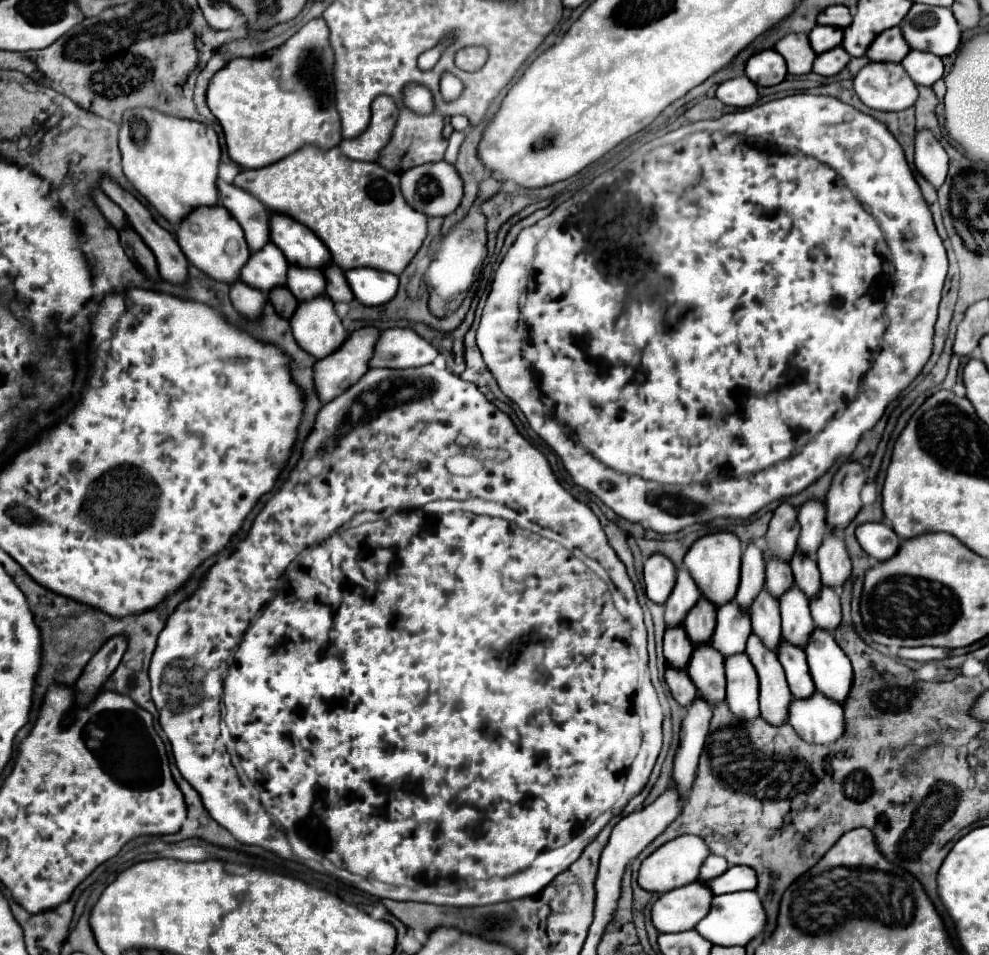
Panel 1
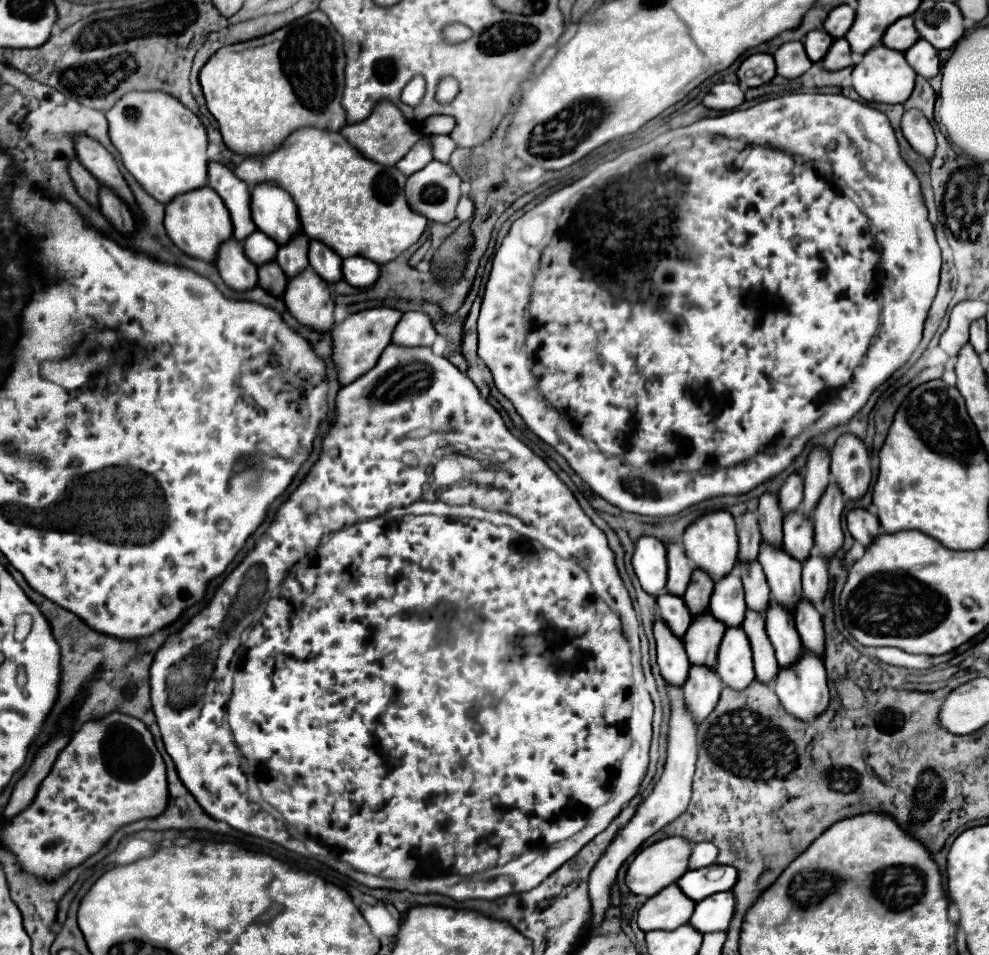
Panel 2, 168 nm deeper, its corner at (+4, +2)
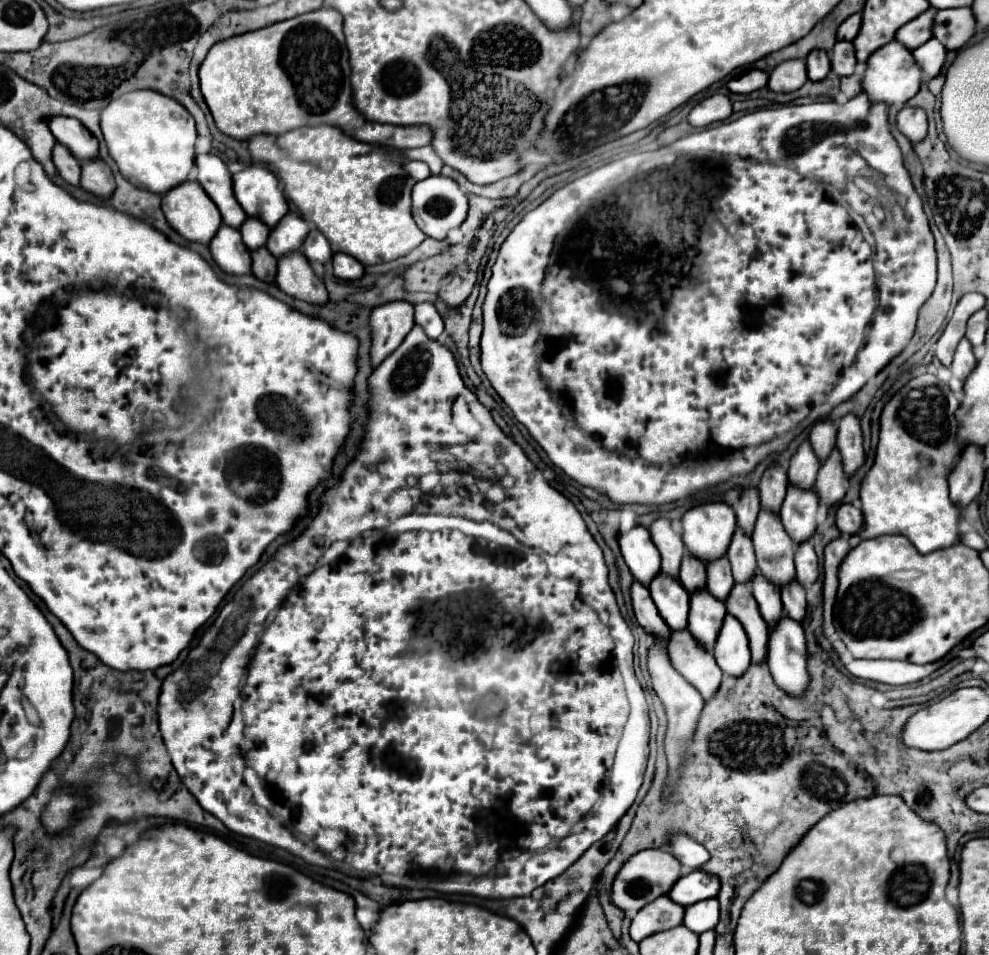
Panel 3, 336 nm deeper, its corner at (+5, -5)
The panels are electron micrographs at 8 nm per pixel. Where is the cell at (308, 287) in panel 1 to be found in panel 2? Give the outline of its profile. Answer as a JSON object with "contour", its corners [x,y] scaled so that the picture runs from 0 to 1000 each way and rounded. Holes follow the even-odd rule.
{"contour":[[[301,243],[301,247],[297,247],[297,251],[293,251],[293,255],[287,255],[281,260],[279,274],[289,285],[291,291],[295,291],[301,285],[311,281],[311,255],[313,255],[313,249],[305,247],[305,243]]]}

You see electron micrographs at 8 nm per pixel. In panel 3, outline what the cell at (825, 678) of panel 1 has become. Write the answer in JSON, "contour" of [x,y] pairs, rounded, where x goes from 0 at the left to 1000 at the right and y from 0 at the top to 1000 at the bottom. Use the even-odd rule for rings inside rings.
{"contour":[[[800,610],[798,615],[790,617],[790,627],[792,627],[792,638],[796,640],[796,644],[810,652],[816,642],[814,617],[808,610]]]}

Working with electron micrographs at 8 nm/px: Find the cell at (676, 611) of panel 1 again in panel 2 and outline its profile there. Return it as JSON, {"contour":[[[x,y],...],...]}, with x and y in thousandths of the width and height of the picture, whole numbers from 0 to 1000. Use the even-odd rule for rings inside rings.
{"contour":[[[675,568],[673,574],[675,574],[675,580],[673,580],[673,586],[675,586],[673,620],[684,622],[684,624],[690,624],[690,622],[694,620],[696,609],[698,609],[702,591],[700,591],[700,586],[694,582],[694,578],[692,578],[692,574],[690,574],[688,570]]]}

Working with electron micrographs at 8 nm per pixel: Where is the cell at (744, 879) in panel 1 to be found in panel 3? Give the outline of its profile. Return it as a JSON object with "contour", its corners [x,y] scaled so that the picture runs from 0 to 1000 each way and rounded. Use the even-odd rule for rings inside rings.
{"contour":[[[701,912],[693,918],[689,918],[680,931],[676,933],[676,939],[685,943],[691,950],[697,950],[701,946],[707,946],[711,941],[725,939],[729,931],[729,923],[723,916],[717,916],[713,912]]]}

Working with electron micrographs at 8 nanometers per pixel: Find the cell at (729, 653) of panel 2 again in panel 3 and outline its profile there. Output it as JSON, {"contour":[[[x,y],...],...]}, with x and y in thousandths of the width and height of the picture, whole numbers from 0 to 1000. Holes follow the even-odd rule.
{"contour":[[[741,644],[733,646],[733,657],[729,659],[729,665],[725,667],[721,686],[729,703],[739,709],[749,709],[757,701],[759,696],[757,671],[749,652],[745,652]]]}

